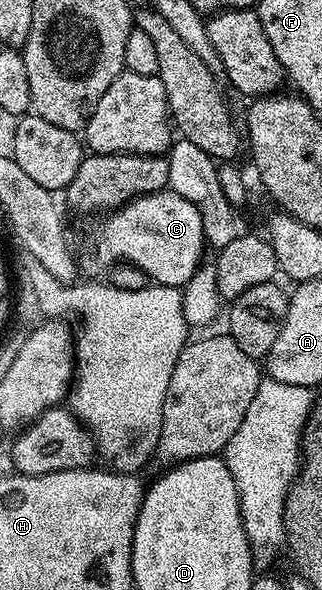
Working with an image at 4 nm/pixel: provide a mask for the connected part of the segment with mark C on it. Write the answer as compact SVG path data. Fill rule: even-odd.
M165 188L157 194L143 194L93 222L92 262L96 266L129 262L157 286L184 288L191 278L193 281L197 277L205 261L202 216L193 202L173 190Z

